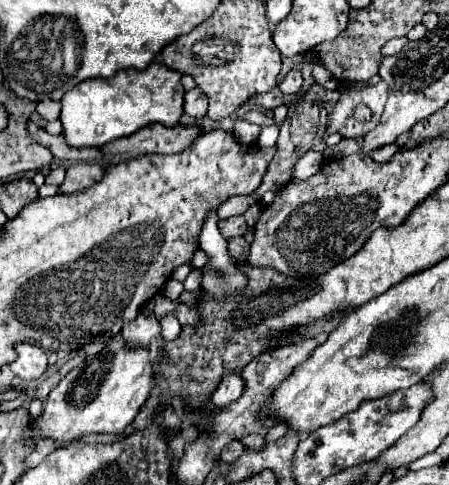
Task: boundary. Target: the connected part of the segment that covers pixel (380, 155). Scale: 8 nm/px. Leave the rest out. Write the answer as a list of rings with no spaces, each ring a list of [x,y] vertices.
[[[386,144],[386,148],[376,148],[374,152],[370,152],[370,156],[376,160],[376,162],[386,162],[394,152],[396,152],[396,144]]]

